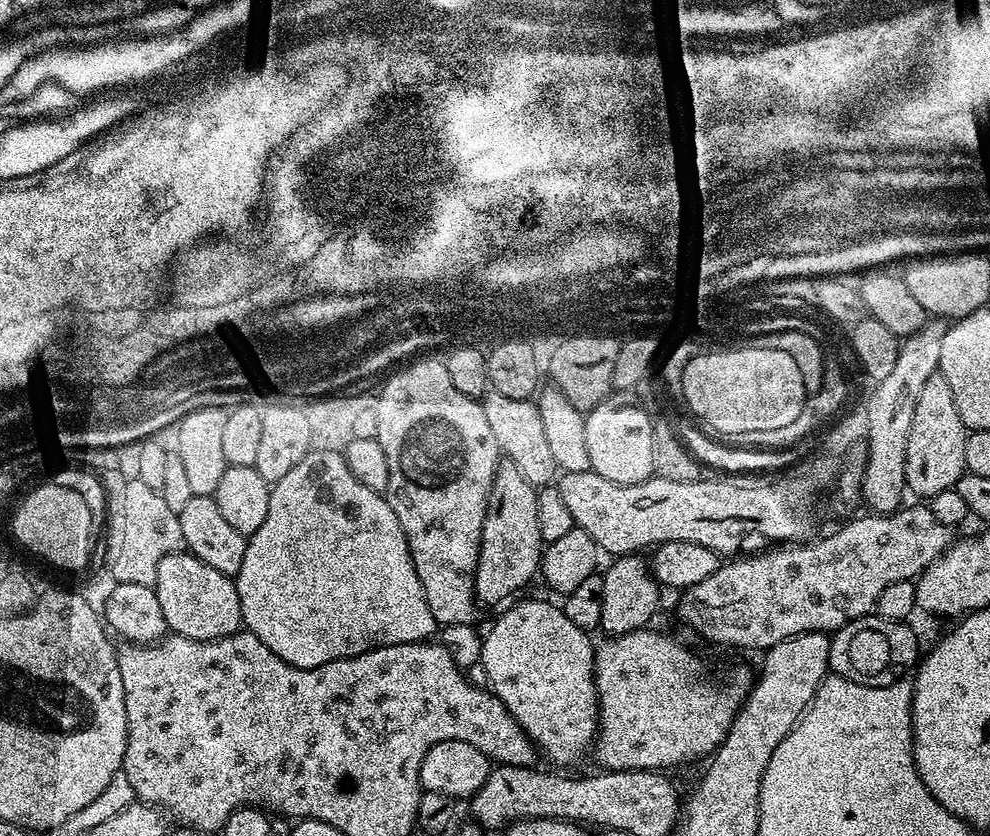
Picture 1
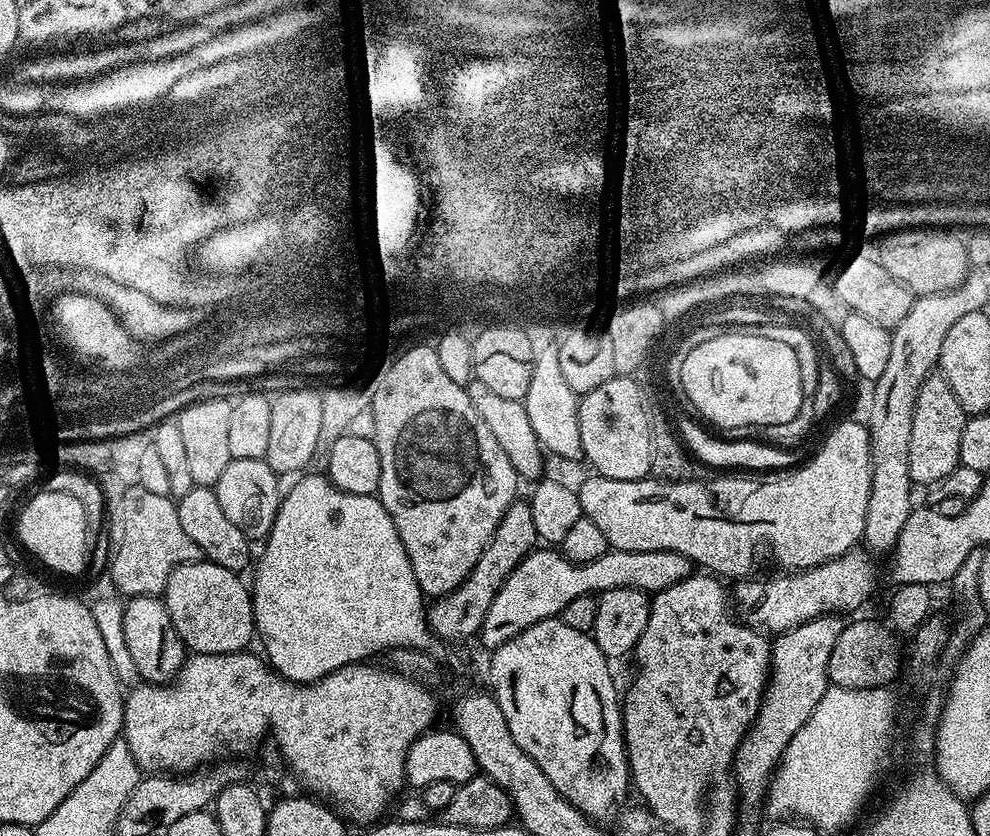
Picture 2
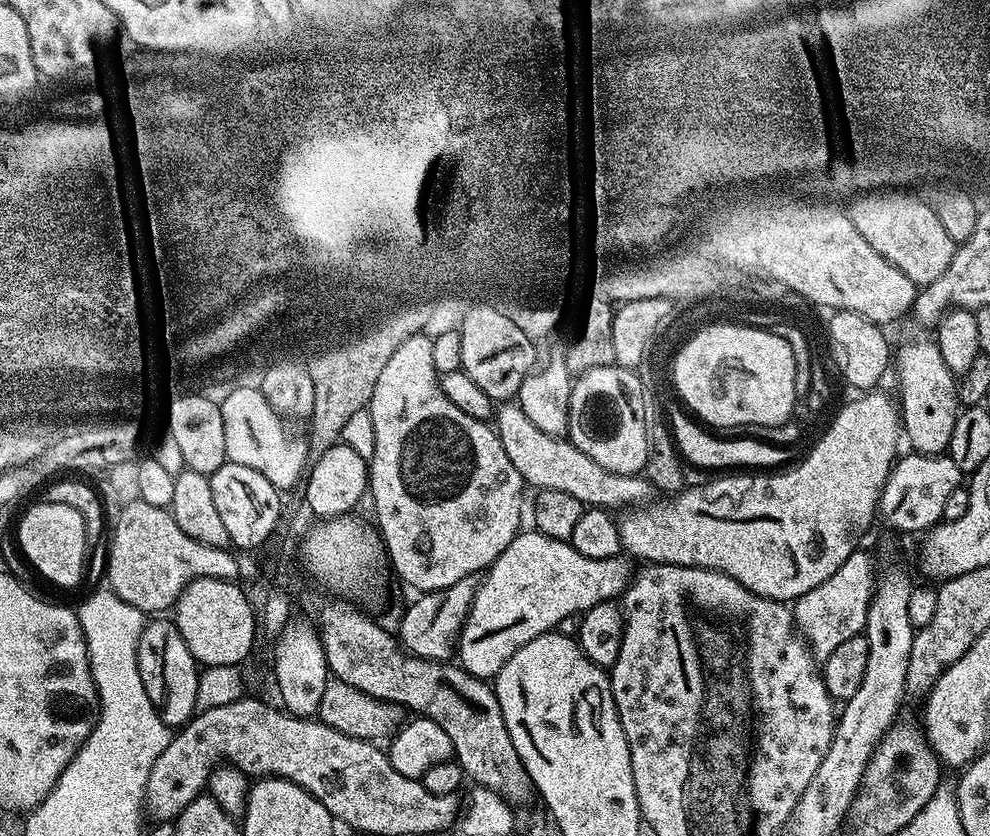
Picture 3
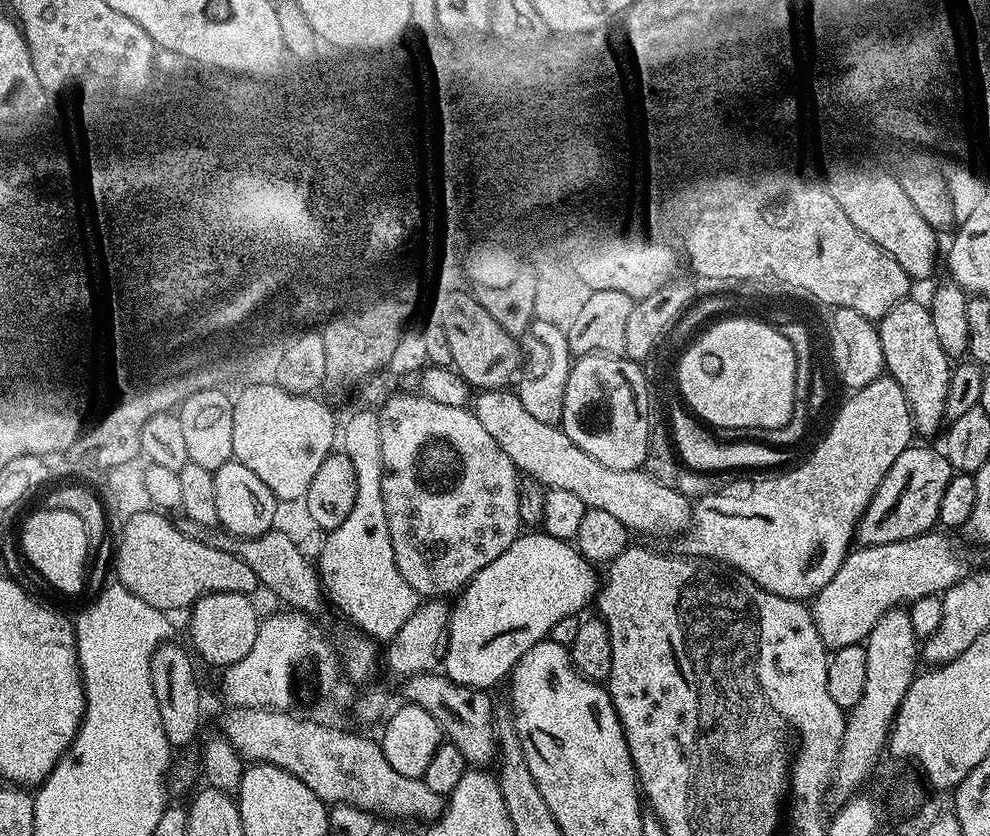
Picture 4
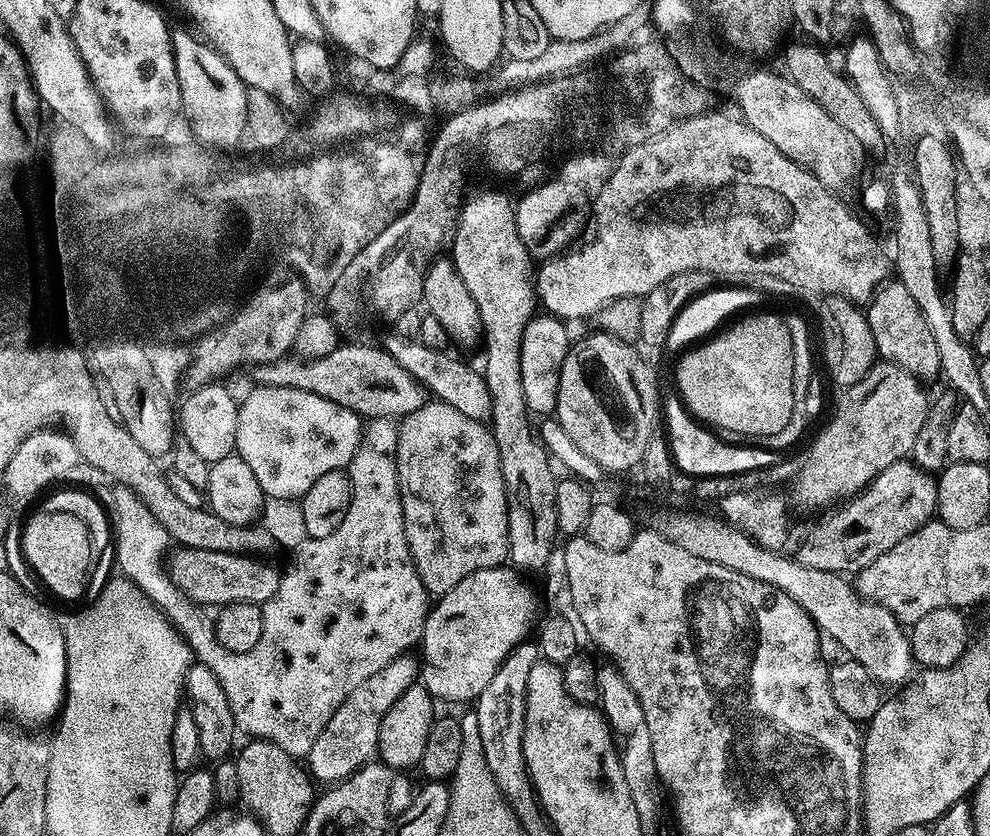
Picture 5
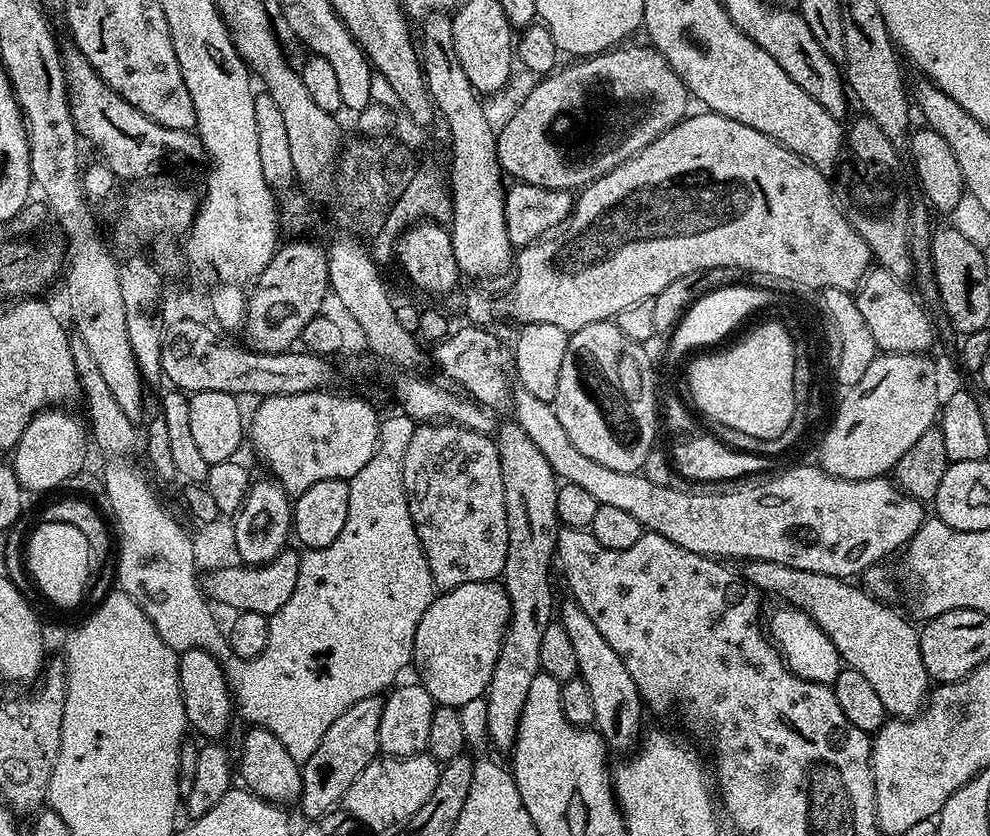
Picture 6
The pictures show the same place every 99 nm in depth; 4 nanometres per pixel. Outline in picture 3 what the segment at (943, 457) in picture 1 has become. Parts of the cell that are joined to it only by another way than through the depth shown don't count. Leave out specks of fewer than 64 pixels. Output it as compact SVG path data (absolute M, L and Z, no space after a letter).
M935 339L916 340L902 349L898 356L900 374L900 402L898 416L902 421L902 432L912 443L911 451L921 456L938 456L947 453L950 434L954 434L954 422L961 414L962 399L958 391L958 380L942 358L942 350Z

